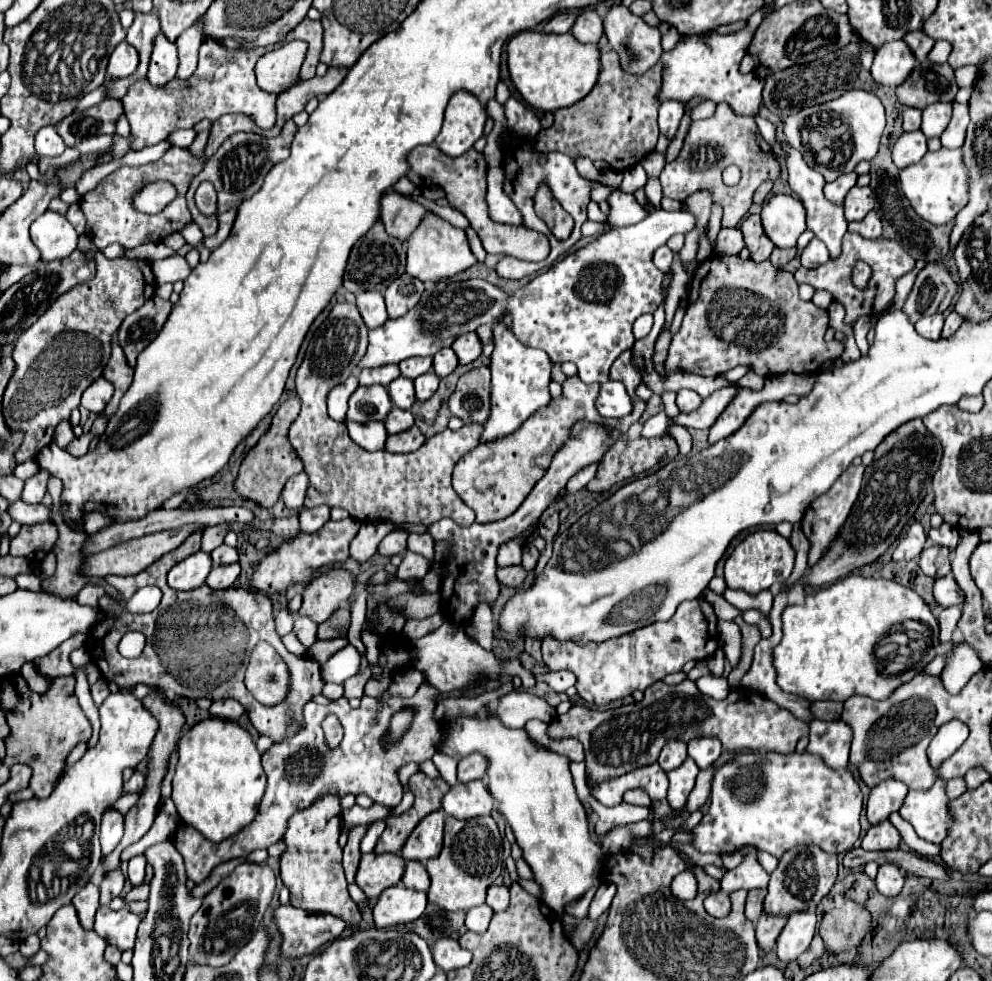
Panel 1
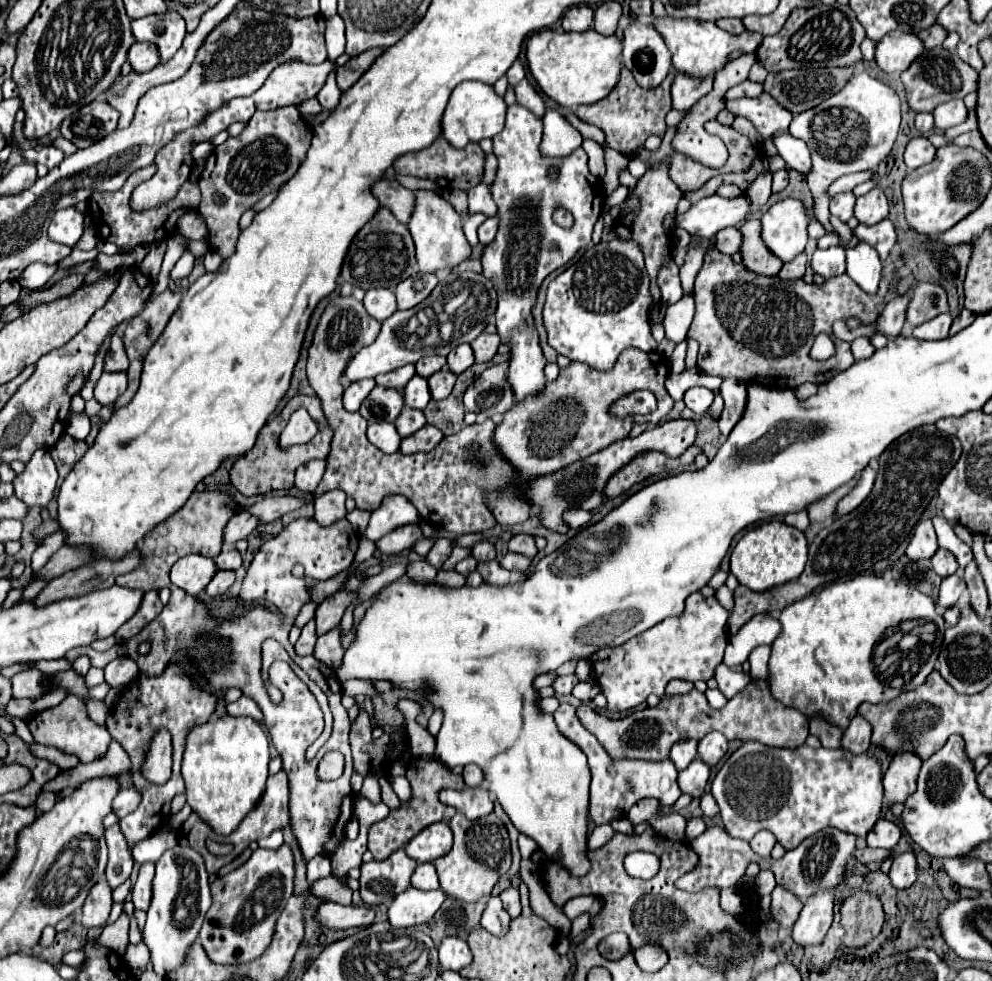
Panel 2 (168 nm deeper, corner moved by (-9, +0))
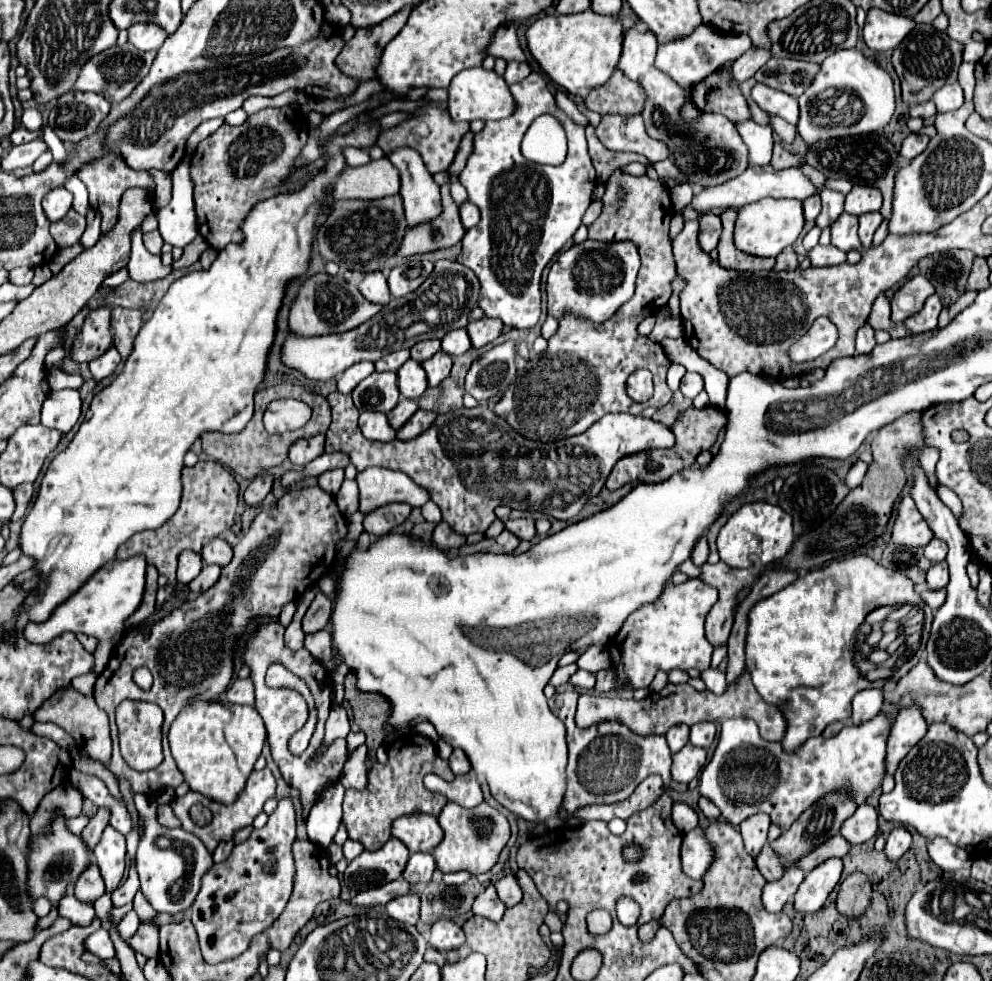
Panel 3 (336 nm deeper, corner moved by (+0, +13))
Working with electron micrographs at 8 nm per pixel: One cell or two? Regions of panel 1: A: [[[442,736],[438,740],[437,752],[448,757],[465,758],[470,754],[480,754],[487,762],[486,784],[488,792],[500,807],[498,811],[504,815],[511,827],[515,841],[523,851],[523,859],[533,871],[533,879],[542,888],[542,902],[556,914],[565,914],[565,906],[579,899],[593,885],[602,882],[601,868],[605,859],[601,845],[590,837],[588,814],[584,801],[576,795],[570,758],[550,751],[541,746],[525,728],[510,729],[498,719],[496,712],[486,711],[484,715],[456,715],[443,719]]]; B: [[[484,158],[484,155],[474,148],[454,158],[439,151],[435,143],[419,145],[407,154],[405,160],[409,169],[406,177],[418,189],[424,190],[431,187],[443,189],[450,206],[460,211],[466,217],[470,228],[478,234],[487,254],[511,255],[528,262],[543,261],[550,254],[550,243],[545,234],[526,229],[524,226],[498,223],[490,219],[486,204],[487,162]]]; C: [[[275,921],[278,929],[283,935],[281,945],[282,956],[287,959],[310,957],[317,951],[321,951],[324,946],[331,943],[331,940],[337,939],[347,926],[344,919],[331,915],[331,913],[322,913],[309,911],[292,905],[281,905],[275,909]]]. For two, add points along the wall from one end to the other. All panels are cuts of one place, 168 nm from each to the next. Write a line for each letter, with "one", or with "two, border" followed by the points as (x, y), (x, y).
A: one
B: one
C: one

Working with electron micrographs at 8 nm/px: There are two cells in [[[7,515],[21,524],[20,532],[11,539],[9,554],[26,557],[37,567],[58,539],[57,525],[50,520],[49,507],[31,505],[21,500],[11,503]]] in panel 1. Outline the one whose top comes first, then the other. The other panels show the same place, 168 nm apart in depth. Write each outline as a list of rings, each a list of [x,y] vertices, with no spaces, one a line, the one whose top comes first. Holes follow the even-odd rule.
[[[19,500],[11,503],[9,506],[7,515],[12,518],[13,522],[35,524],[51,519],[49,507],[45,507],[42,504],[31,505]]]
[[[52,520],[21,524],[20,532],[10,541],[9,554],[26,557],[33,566],[37,567],[52,550],[58,539],[56,526]]]

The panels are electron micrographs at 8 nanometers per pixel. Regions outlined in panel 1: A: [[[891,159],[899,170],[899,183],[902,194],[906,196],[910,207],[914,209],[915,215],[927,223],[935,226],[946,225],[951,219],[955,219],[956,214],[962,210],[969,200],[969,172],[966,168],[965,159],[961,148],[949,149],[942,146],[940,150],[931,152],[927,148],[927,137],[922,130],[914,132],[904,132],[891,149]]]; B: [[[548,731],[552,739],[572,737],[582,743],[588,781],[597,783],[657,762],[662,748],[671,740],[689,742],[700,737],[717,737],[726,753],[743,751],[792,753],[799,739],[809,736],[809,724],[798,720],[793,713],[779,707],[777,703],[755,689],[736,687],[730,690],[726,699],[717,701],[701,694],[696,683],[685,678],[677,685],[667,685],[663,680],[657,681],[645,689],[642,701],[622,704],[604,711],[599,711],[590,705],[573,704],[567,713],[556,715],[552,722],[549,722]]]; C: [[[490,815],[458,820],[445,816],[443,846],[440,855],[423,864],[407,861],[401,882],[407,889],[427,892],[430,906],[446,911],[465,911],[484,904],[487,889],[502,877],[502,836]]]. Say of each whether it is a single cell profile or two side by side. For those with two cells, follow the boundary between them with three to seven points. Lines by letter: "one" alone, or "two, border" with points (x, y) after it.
A: two, border (928, 151), (916, 162), (899, 170)
B: one
C: two, border (425, 864), (430, 880), (427, 892)

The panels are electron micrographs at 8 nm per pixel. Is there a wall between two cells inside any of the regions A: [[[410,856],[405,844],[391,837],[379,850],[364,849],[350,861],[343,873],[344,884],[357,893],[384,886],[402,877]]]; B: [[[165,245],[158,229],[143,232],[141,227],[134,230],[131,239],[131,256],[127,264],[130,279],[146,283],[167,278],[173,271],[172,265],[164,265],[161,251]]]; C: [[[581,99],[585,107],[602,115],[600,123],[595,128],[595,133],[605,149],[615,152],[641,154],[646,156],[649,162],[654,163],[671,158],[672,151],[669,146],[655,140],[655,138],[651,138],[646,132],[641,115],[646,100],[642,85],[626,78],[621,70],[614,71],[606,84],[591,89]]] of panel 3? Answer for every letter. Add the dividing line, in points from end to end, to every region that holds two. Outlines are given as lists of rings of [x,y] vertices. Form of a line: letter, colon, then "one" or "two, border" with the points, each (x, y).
A: one
B: two, border (143, 232), (142, 243), (144, 247), (152, 254), (160, 255)
C: two, border (640, 114), (624, 116), (604, 113), (602, 115)

